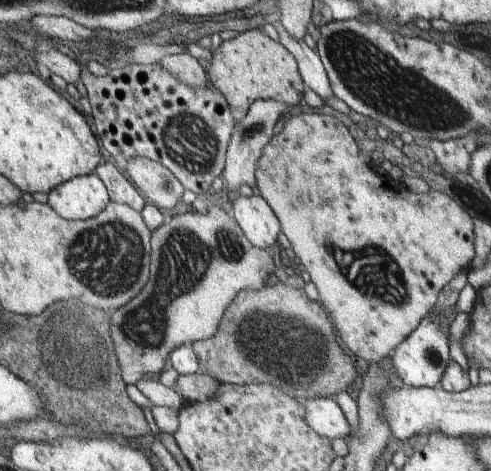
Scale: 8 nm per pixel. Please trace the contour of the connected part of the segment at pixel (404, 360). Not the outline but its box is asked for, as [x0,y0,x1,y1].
[389,307,458,387]

